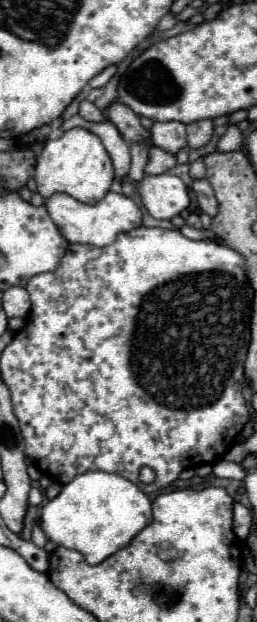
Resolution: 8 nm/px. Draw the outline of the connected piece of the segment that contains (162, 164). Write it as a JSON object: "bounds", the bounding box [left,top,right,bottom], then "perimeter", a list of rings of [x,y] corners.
{"bounds":[146,148,176,174],"perimeter":[[[160,148],[150,150],[150,160],[146,166],[146,174],[164,174],[170,168],[176,166],[176,158],[174,156],[166,156],[166,152],[162,152]]]}

